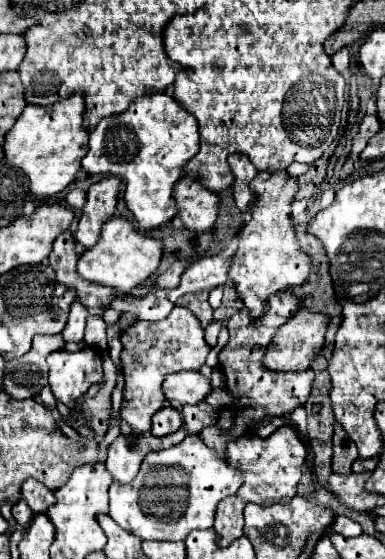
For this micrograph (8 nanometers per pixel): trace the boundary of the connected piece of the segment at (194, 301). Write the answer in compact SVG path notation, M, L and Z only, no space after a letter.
M201 290L201 292L193 292L193 294L183 294L179 298L179 302L177 302L179 306L189 308L199 318L199 322L201 322L203 328L213 320L213 308L209 306L207 296L209 296L209 292Z

